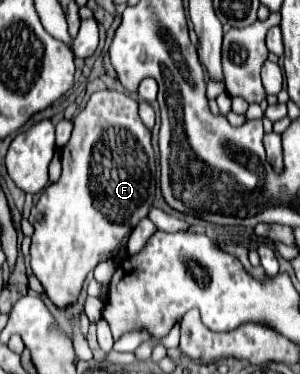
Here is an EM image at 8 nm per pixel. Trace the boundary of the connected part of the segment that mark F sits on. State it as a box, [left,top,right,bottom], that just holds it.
[29,91,155,307]

